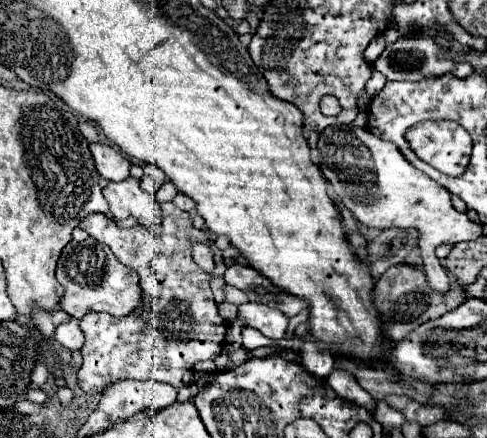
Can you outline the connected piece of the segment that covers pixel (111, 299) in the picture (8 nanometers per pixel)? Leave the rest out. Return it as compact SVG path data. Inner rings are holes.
M92 237L82 243L70 241L64 247L62 259L58 261L58 281L64 287L60 309L76 319L82 319L88 311L106 311L114 317L122 317L142 303L138 275L132 269L124 267L106 245L94 241Z

